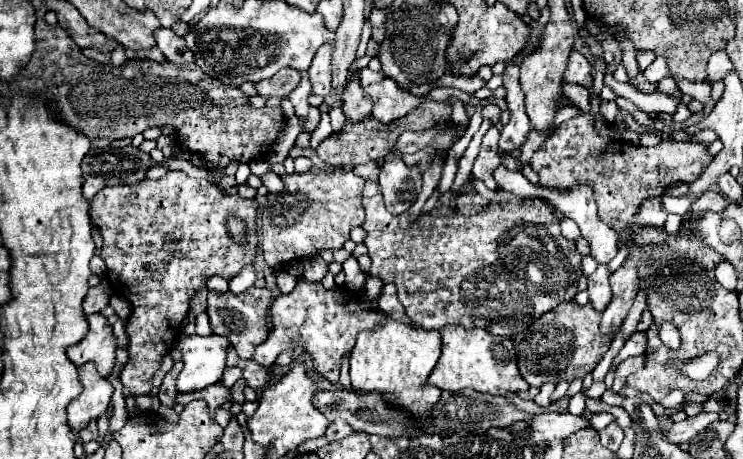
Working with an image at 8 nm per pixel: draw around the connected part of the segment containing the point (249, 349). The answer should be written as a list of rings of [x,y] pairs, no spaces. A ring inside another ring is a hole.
[[[247,288],[241,294],[225,292],[223,296],[217,296],[215,292],[209,292],[207,316],[209,316],[209,324],[211,324],[213,334],[227,336],[239,358],[253,360],[255,346],[265,342],[265,338],[271,330],[271,322],[269,322],[271,300],[273,300],[273,296],[267,288],[263,288],[263,290],[261,288]]]

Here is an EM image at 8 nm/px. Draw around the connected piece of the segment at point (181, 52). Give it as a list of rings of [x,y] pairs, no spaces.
[[[161,28],[155,32],[157,36],[157,48],[161,48],[161,52],[165,54],[167,60],[177,62],[177,64],[193,64],[193,52],[187,48],[185,40],[179,38],[171,28]]]

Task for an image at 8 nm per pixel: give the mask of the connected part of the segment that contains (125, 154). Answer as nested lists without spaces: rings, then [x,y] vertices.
[[[135,146],[91,148],[83,160],[83,196],[91,200],[101,188],[117,184],[137,184],[153,168],[149,154]]]

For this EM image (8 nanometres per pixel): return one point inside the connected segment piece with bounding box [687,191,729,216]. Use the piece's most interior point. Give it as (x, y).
(717, 203)

